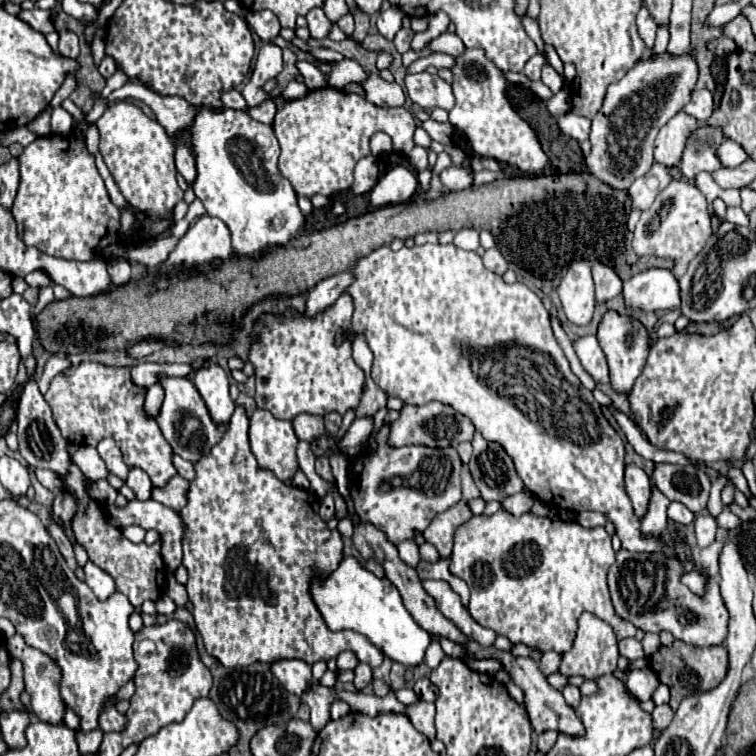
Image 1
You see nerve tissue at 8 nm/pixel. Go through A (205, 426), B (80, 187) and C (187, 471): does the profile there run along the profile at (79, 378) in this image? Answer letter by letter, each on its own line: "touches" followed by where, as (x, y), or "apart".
A: touches (163, 436)
B: apart
C: touches (173, 464)

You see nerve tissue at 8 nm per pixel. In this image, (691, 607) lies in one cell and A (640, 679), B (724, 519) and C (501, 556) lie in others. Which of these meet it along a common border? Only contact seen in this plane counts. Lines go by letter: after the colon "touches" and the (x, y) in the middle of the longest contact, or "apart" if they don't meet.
A: apart
B: apart
C: touches (611, 598)

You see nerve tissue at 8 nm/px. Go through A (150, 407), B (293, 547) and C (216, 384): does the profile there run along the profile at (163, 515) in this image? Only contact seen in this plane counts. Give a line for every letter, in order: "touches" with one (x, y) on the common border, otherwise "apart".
A: apart
B: touches (182, 537)
C: apart

